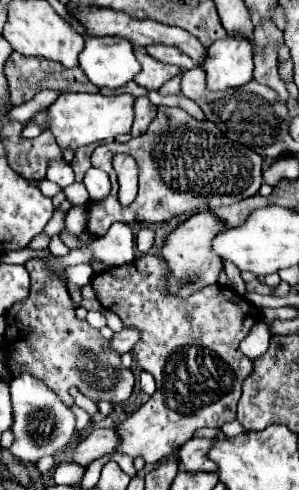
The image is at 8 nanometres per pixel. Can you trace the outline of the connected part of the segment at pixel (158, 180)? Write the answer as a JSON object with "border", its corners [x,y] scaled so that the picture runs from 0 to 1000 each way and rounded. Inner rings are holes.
{"border":[[[532,216],[518,245],[485,278],[445,282],[418,294],[371,290],[318,302],[304,331],[365,355],[378,388],[358,408],[298,416],[291,469],[318,482],[344,482],[378,453],[472,457],[472,453],[552,453],[619,433],[712,429],[806,412],[873,384],[873,331],[880,322],[813,294],[786,294],[706,249],[666,249],[605,220]],[[391,310],[425,310],[465,339],[465,396],[431,424],[411,424],[391,408],[391,359],[371,327]]]}

